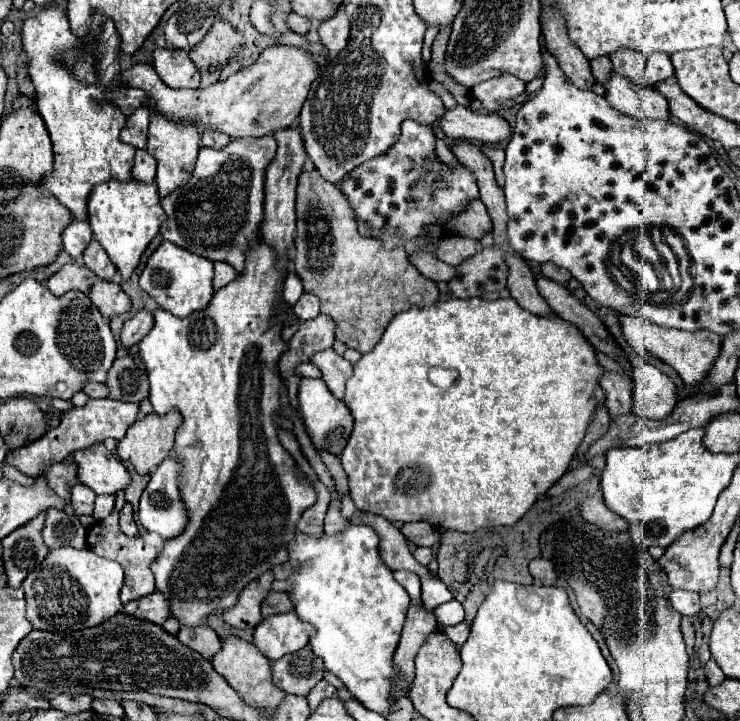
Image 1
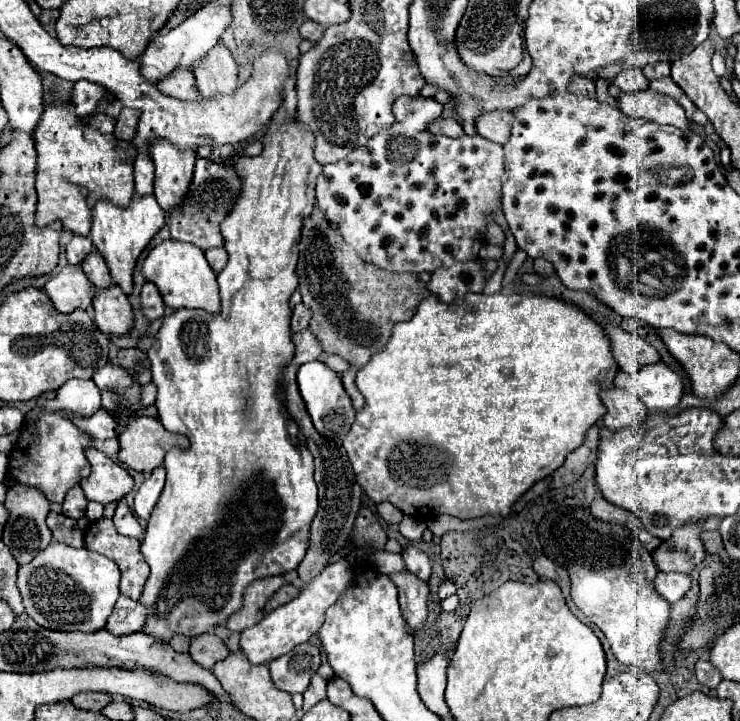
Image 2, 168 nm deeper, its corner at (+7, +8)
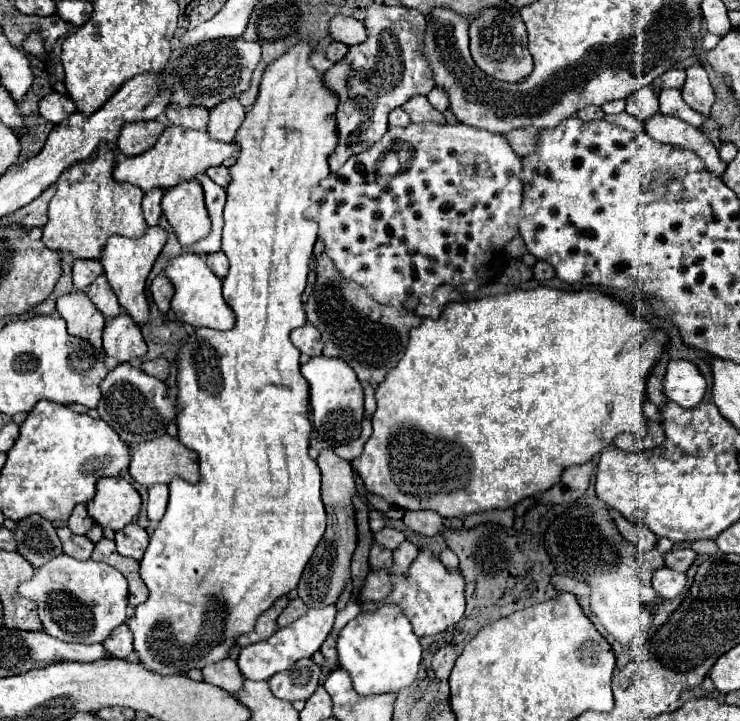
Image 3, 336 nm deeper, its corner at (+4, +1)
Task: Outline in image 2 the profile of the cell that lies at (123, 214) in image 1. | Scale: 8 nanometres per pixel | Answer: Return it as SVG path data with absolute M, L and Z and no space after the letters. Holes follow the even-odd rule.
M133 196L129 208L115 208L107 200L99 200L93 208L93 226L91 226L91 240L95 250L107 260L111 280L119 286L127 296L133 292L133 270L137 258L147 248L151 238L163 228L165 224L165 210L157 204L155 196Z

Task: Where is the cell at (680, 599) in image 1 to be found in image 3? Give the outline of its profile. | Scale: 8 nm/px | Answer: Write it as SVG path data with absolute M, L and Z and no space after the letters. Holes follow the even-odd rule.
M662 567L662 569L658 569L654 573L652 587L654 587L654 591L662 599L674 599L674 597L678 597L684 591L684 587L686 587L686 575Z

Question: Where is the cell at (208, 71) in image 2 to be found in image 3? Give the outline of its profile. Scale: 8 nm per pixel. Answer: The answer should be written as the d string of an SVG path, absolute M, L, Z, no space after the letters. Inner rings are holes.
M238 97L226 99L224 103L212 107L208 119L208 133L220 141L234 141L236 131L244 121L244 107L240 105Z

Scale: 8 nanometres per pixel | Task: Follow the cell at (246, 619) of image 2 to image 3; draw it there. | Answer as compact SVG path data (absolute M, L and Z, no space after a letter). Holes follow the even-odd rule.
M282 595L280 599L276 599L276 603L258 617L258 621L256 621L256 625L254 625L254 631L240 635L240 637L236 639L236 643L238 643L240 647L246 647L246 645L250 645L250 643L268 639L268 637L278 629L278 627L276 627L276 617L280 615L280 611L282 611L286 605L288 605L288 597L286 597L286 595Z

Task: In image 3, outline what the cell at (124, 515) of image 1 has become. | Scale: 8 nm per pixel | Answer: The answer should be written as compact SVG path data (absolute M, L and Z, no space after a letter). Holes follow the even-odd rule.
M128 523L124 531L116 531L114 541L120 555L140 561L148 547L148 533L138 523Z

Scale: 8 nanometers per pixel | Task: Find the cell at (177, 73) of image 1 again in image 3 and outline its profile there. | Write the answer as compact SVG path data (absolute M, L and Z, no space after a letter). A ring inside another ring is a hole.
M166 107L166 117L170 123L178 123L190 129L206 129L208 111L204 107Z

